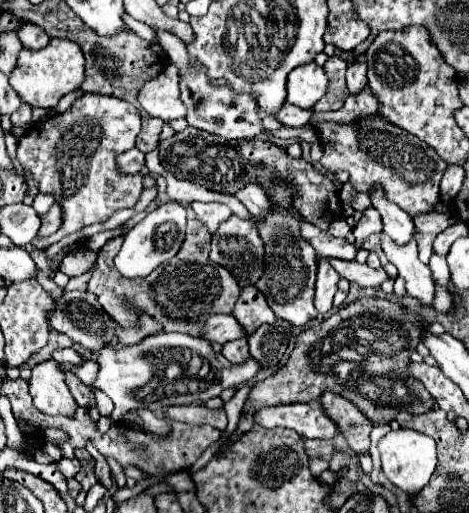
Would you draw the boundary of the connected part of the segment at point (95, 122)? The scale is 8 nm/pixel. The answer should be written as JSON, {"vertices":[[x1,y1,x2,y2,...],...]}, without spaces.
{"vertices":[[84,94,70,110,64,114,56,114,46,122,36,122,30,130,18,140,16,158,24,170,32,174,38,182,38,190,42,194,52,194,56,204,62,208,62,226,58,232,46,238,35,237,31,243,40,251,45,251,50,245,60,241,64,236,78,232,84,226,106,222,114,212,124,208,134,208,142,194,142,174,124,174,120,172,116,158,134,148,136,136,140,132,140,112,126,100,114,96,100,96,100,94]]}

